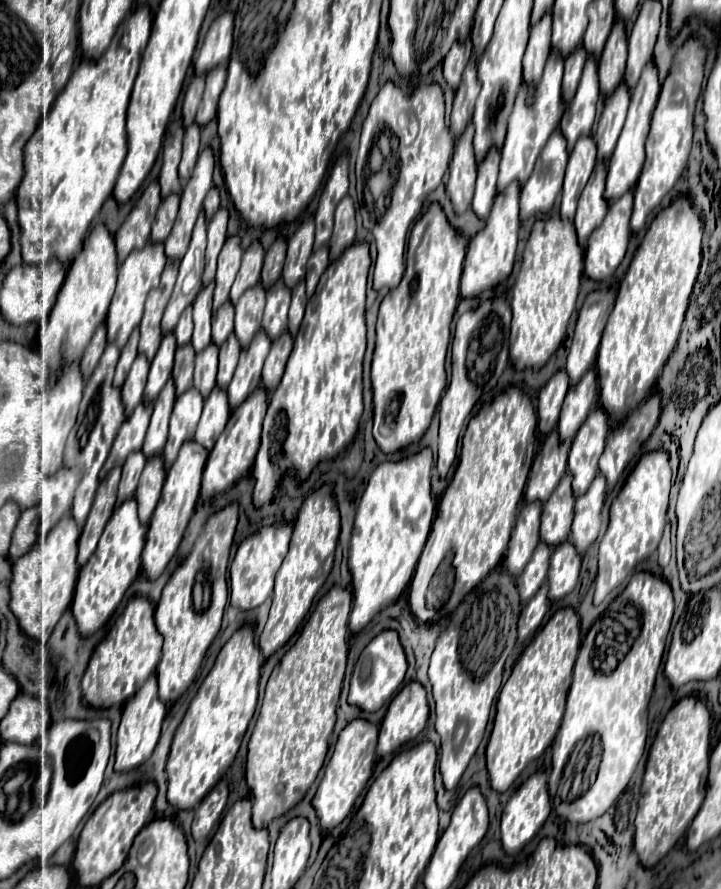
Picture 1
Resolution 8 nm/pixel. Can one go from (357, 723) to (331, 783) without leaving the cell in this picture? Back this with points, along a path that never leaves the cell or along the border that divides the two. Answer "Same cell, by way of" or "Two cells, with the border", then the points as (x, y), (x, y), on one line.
Same cell, by way of (345, 744)

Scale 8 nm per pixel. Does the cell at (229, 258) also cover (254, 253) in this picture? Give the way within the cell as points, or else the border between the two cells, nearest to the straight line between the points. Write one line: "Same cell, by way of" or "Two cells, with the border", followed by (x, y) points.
Two cells, with the border (229, 299), (229, 293), (232, 284), (234, 283), (234, 280), (236, 279), (237, 273), (239, 272), (241, 266), (243, 252)

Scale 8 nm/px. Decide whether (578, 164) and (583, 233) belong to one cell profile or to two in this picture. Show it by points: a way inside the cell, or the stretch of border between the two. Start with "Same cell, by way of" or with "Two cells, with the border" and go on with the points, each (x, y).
Two cells, with the border (573, 221), (578, 200), (588, 183), (597, 161)

